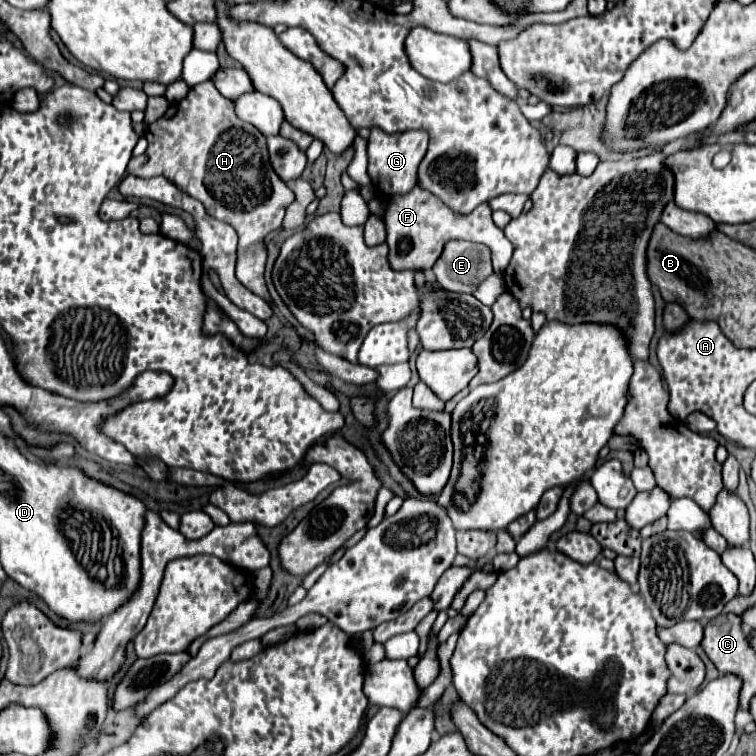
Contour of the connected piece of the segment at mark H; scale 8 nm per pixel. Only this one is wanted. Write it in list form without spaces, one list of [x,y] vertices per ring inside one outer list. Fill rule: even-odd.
[[[207,80],[193,86],[185,100],[175,102],[163,118],[149,124],[145,138],[149,142],[145,154],[129,160],[127,174],[141,178],[165,176],[173,182],[175,174],[181,170],[185,178],[179,182],[181,190],[197,198],[207,210],[215,208],[215,214],[209,216],[237,230],[237,280],[253,294],[271,302],[263,278],[267,254],[263,240],[269,232],[281,228],[285,208],[295,196],[271,168],[265,136],[257,132],[255,126],[241,122],[235,114],[233,100],[221,96],[213,82]]]

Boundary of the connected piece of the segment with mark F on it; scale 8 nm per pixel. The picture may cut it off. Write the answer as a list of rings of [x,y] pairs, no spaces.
[[[419,182],[407,194],[389,196],[389,194],[377,192],[377,198],[383,202],[383,208],[385,208],[383,222],[387,230],[389,262],[395,270],[405,270],[405,268],[429,270],[435,264],[435,260],[441,256],[445,242],[455,240],[455,238],[489,246],[493,252],[493,268],[497,274],[503,274],[505,266],[511,260],[513,246],[505,238],[503,230],[493,224],[489,204],[481,204],[477,206],[477,210],[469,214],[453,214],[453,210],[449,210],[439,198],[433,198],[429,190],[421,190]]]

